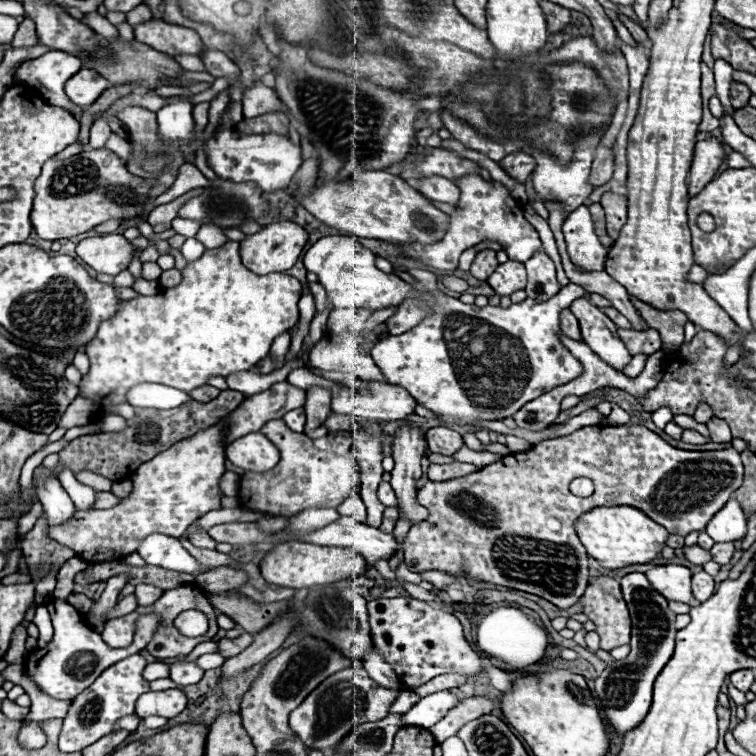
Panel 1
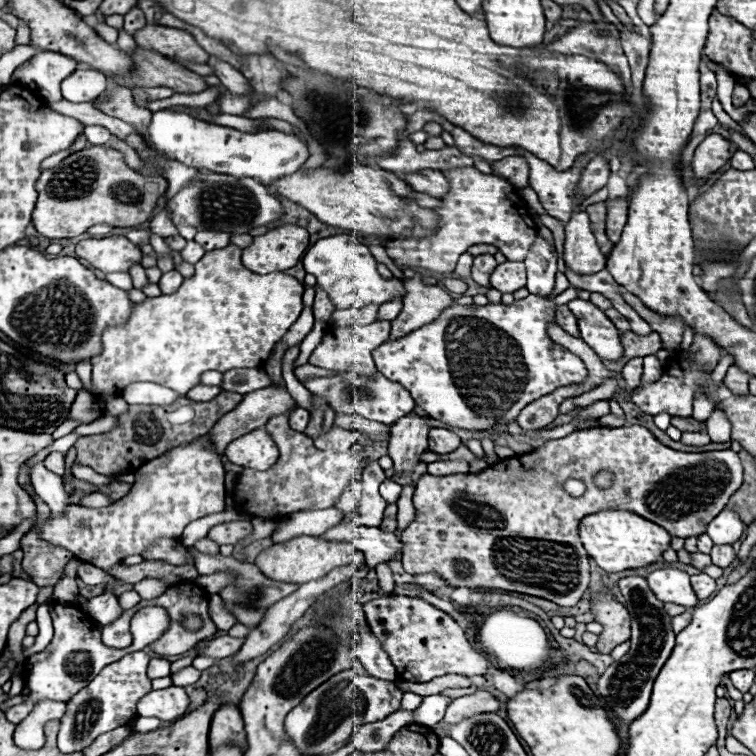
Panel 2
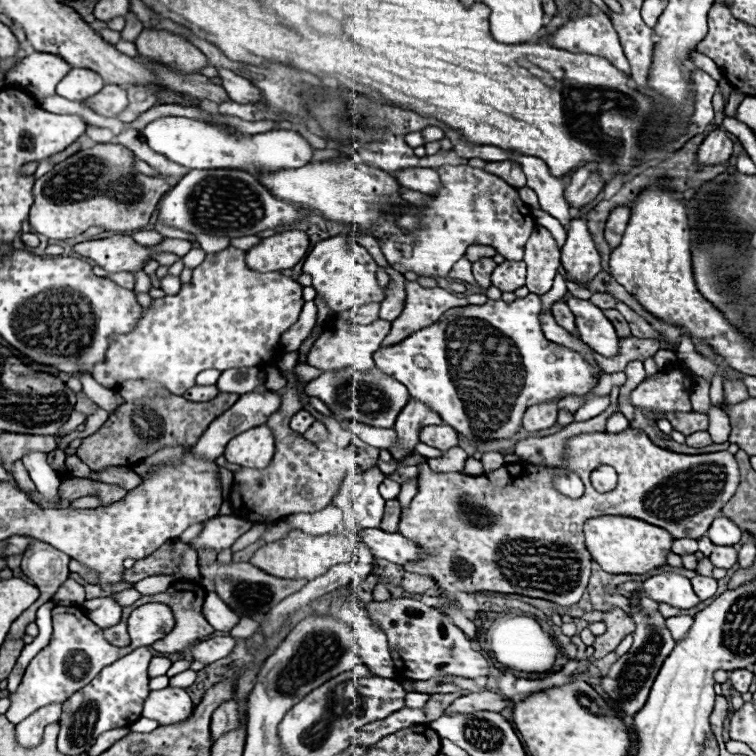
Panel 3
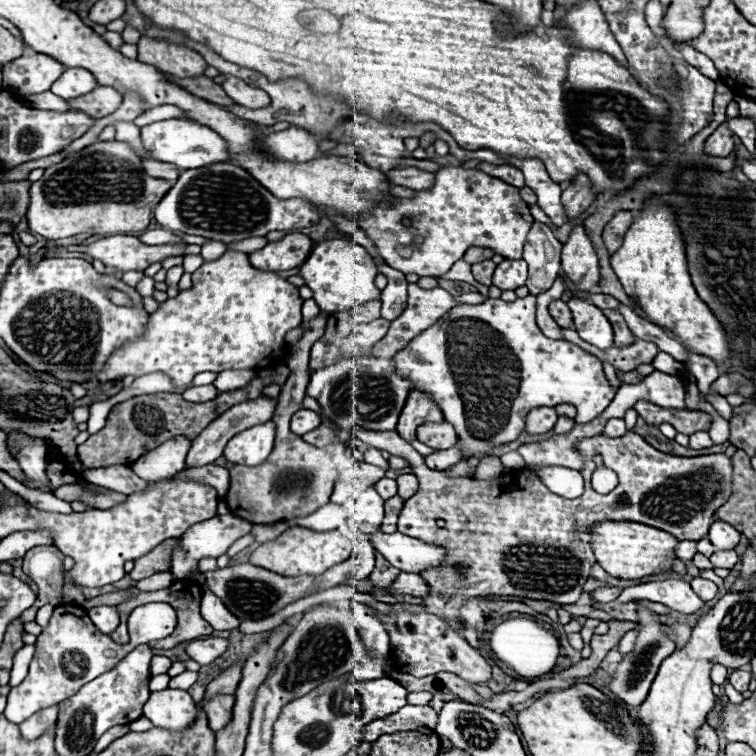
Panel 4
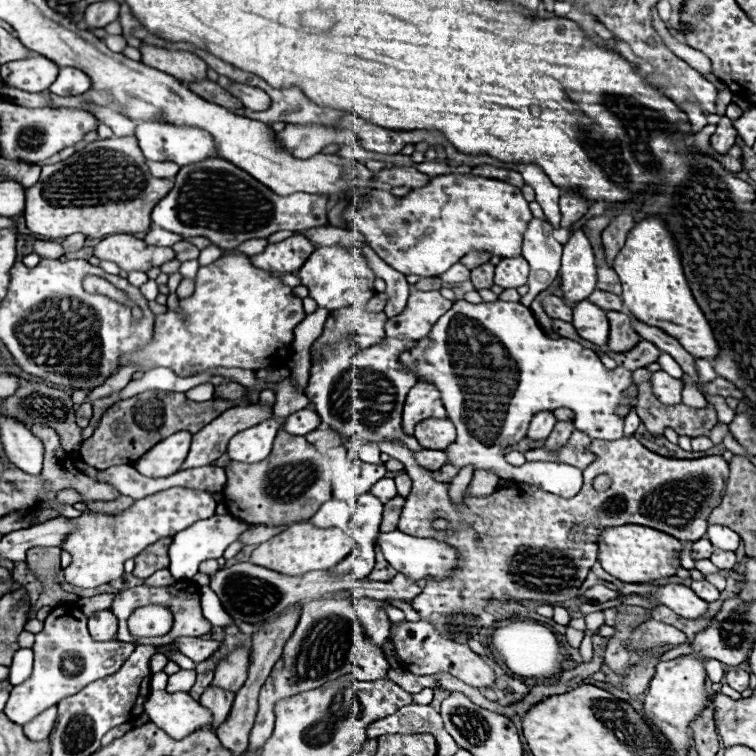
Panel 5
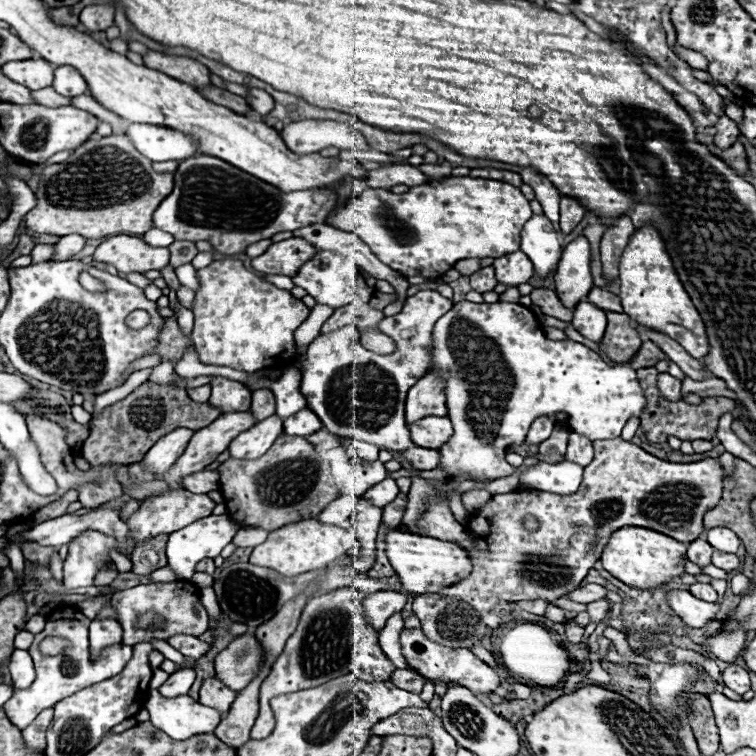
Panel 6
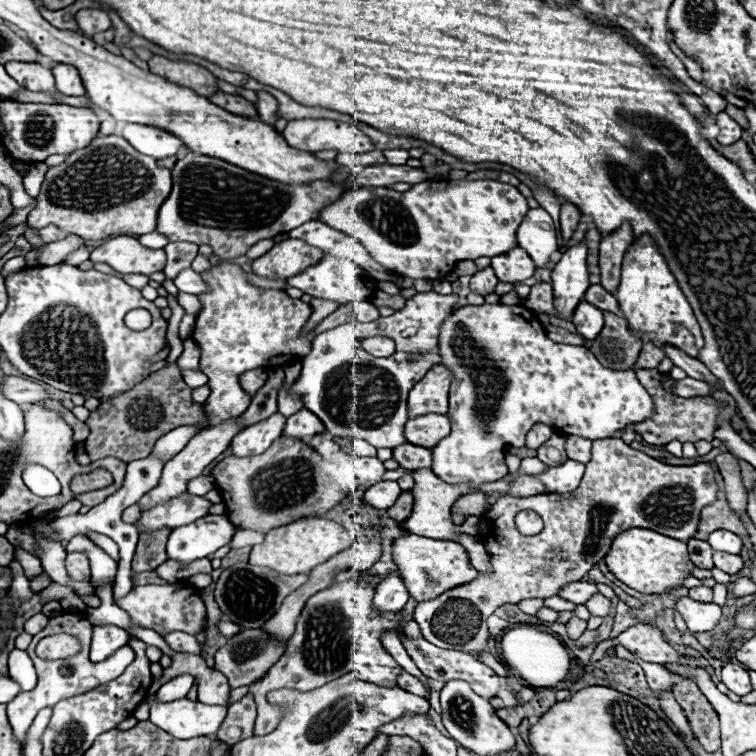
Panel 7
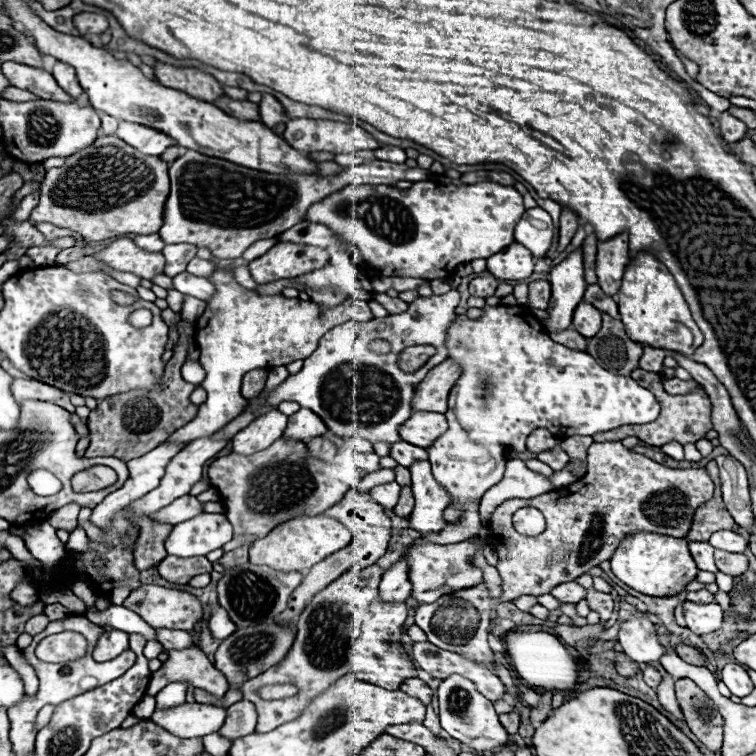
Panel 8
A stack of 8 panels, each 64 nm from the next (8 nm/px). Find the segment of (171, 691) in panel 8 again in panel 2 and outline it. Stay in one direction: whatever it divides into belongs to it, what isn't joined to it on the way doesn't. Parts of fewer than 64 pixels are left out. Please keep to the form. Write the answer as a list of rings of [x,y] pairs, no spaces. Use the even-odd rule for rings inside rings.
[[[188,666],[188,668],[182,668],[182,670],[178,670],[178,672],[174,672],[172,674],[172,682],[174,682],[174,686],[190,686],[190,684],[194,684],[194,682],[198,682],[198,678],[200,678],[200,670],[196,670],[194,666]]]

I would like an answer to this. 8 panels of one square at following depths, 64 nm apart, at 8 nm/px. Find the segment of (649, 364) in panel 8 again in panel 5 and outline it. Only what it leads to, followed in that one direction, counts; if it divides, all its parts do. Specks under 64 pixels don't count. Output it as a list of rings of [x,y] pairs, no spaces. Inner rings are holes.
[[[640,340],[634,348],[626,350],[626,352],[610,352],[610,350],[604,350],[610,358],[616,360],[618,366],[624,366],[628,370],[638,370],[638,368],[644,368],[652,362],[658,360],[658,356],[662,354],[652,342],[646,342],[646,340]]]

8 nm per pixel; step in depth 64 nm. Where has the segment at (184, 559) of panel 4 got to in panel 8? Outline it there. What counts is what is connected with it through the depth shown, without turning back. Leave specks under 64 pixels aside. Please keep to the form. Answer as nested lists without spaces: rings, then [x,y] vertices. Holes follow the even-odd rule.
[[[202,512],[188,522],[180,522],[172,528],[166,550],[178,558],[206,556],[216,548],[222,548],[232,540],[232,526],[224,514]]]

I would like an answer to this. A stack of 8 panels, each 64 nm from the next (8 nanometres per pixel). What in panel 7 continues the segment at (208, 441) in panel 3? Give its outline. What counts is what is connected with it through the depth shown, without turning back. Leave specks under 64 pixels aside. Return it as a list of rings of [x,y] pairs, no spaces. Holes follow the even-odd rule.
[[[228,418],[228,420],[224,420],[222,424],[216,424],[216,426],[210,426],[210,428],[200,430],[200,432],[186,444],[186,448],[184,448],[180,454],[176,454],[170,462],[164,464],[164,470],[162,470],[162,476],[160,476],[158,486],[152,488],[148,494],[144,494],[144,496],[140,498],[140,502],[138,502],[140,510],[152,508],[152,506],[156,506],[156,504],[160,504],[160,502],[166,502],[166,500],[170,500],[170,498],[174,498],[174,496],[186,492],[188,480],[200,476],[202,470],[204,470],[212,460],[216,460],[216,458],[230,446],[232,438],[234,438],[242,428],[244,428],[244,426],[238,424],[238,418]]]

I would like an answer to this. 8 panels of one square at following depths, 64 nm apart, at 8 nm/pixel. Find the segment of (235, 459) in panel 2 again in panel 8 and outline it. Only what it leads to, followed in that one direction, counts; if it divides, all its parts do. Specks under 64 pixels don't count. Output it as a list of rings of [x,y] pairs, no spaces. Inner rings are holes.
[[[272,410],[260,418],[256,418],[250,426],[240,430],[232,438],[234,452],[248,456],[248,454],[266,450],[272,442],[282,438],[282,434],[286,430],[286,422],[288,422],[288,416],[284,416],[278,410]]]

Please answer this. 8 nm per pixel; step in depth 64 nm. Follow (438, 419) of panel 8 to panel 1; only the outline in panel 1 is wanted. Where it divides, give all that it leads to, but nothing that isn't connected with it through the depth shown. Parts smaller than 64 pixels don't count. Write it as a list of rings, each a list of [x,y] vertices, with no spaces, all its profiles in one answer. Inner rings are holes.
[[[436,426],[430,428],[426,432],[426,442],[428,442],[428,450],[436,452],[436,454],[444,454],[444,456],[452,456],[454,452],[458,452],[464,442],[462,436],[446,426]]]

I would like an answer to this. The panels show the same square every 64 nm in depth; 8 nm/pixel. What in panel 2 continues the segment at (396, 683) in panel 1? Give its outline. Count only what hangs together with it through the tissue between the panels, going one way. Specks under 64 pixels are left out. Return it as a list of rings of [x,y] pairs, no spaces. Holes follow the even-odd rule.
[[[364,630],[360,634],[360,638],[362,638],[362,642],[356,648],[356,656],[358,656],[360,664],[366,668],[366,672],[372,674],[372,678],[380,678],[380,680],[386,680],[386,682],[396,682],[398,680],[396,668],[392,666],[388,654],[382,650],[376,636],[370,630]]]

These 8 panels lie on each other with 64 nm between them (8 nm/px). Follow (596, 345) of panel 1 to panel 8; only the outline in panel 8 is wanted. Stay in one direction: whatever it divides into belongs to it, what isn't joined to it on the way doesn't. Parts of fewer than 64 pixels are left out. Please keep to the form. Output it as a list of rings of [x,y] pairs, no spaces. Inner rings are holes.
[[[580,302],[574,310],[574,318],[572,318],[572,326],[576,332],[580,332],[586,338],[592,338],[600,326],[602,326],[602,312],[596,310],[592,304],[588,302]]]

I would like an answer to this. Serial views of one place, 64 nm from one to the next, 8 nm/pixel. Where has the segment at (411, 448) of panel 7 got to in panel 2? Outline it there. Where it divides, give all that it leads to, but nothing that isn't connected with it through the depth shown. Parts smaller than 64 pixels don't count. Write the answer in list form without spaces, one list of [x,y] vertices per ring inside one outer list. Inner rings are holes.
[[[444,460],[444,462],[430,462],[428,474],[432,476],[450,476],[450,474],[466,474],[470,464],[464,460]]]

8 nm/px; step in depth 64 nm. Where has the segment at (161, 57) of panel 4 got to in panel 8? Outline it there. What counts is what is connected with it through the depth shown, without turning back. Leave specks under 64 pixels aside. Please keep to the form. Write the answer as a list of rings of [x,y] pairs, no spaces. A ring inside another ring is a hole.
[[[164,62],[154,64],[154,76],[170,88],[182,90],[194,98],[206,100],[206,102],[216,102],[216,98],[224,96],[222,84],[216,82],[210,74],[196,70],[196,68],[180,68]]]

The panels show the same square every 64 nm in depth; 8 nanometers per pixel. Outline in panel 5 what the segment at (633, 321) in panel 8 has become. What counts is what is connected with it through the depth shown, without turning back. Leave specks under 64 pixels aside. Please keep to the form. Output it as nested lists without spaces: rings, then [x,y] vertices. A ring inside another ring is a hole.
[[[648,216],[634,224],[634,228],[628,232],[624,248],[614,260],[614,270],[622,282],[624,306],[640,322],[662,328],[666,334],[674,336],[694,358],[718,358],[720,348],[714,338],[712,326],[692,298],[692,290],[684,276],[676,242],[660,216]]]

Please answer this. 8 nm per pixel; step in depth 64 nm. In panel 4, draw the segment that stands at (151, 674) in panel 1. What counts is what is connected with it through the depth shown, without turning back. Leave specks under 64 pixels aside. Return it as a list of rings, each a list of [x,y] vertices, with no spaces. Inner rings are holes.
[[[154,656],[152,658],[152,666],[150,666],[150,672],[156,676],[156,674],[166,674],[168,668],[172,666],[172,660],[166,658],[166,656]]]

